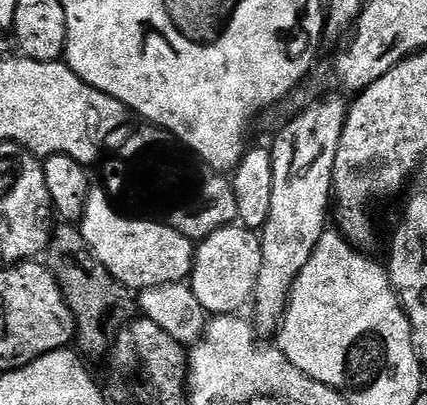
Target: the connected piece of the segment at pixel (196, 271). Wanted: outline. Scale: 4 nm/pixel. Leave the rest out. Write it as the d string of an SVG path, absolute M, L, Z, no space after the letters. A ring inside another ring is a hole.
M234 225L221 227L196 244L191 286L199 305L210 316L232 315L250 302L259 277L261 240L256 230Z

